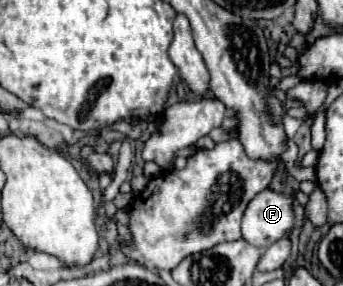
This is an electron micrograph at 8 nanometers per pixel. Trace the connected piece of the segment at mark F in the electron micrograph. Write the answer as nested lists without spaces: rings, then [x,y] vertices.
[[[264,189],[248,203],[244,211],[242,237],[260,249],[266,249],[288,235],[294,223],[294,195]]]

